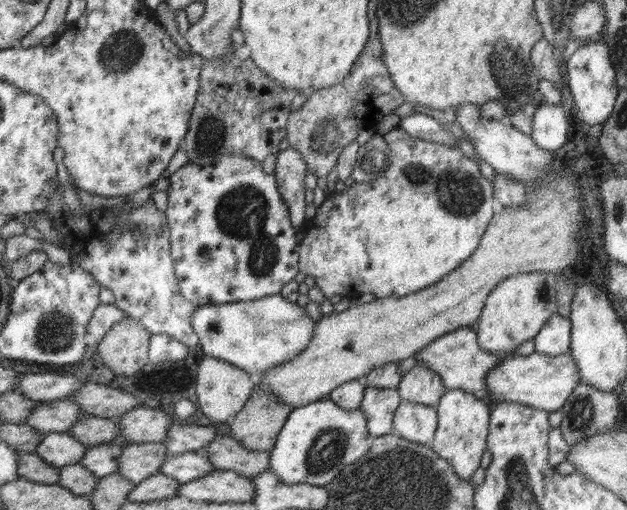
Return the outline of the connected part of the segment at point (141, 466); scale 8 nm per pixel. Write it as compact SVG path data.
M163 442L128 443L122 449L122 455L118 459L117 472L134 485L157 474L163 464L164 457L167 456Z

